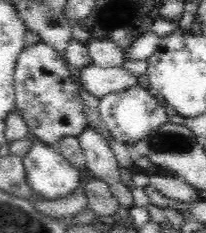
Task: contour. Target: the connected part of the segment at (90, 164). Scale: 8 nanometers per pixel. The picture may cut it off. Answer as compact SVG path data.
M88 126L77 135L87 162L86 171L94 179L105 181L113 196L128 210L134 205L130 184L120 179L116 155L112 153L102 134L98 134L92 126Z

